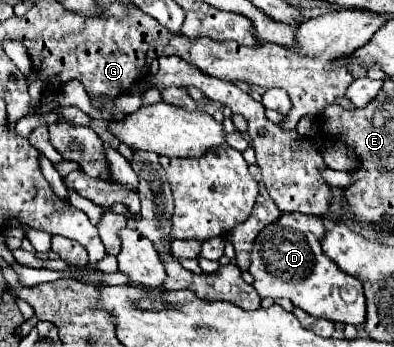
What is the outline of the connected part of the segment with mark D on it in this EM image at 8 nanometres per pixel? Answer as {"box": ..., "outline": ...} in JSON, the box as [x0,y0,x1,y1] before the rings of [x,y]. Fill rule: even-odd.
{"box":[250,213,366,325],"outline":[[[284,213],[274,225],[268,225],[262,229],[262,233],[254,241],[254,249],[250,253],[252,265],[250,265],[250,275],[254,277],[254,289],[258,295],[264,297],[286,297],[294,303],[294,307],[304,309],[306,313],[314,315],[316,319],[328,319],[332,323],[350,323],[358,325],[364,323],[366,319],[366,301],[364,301],[364,289],[360,279],[342,273],[334,261],[330,261],[322,253],[322,239],[324,239],[324,223],[320,217],[310,217],[310,215],[300,215],[300,213]]]}

